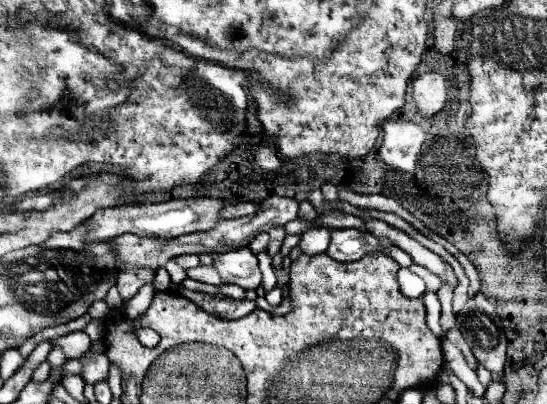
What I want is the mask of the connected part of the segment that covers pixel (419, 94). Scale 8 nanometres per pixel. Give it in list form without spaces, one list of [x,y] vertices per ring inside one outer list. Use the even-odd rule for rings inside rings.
[[[424,72],[412,82],[412,96],[422,116],[434,116],[446,104],[446,80],[438,72]]]

